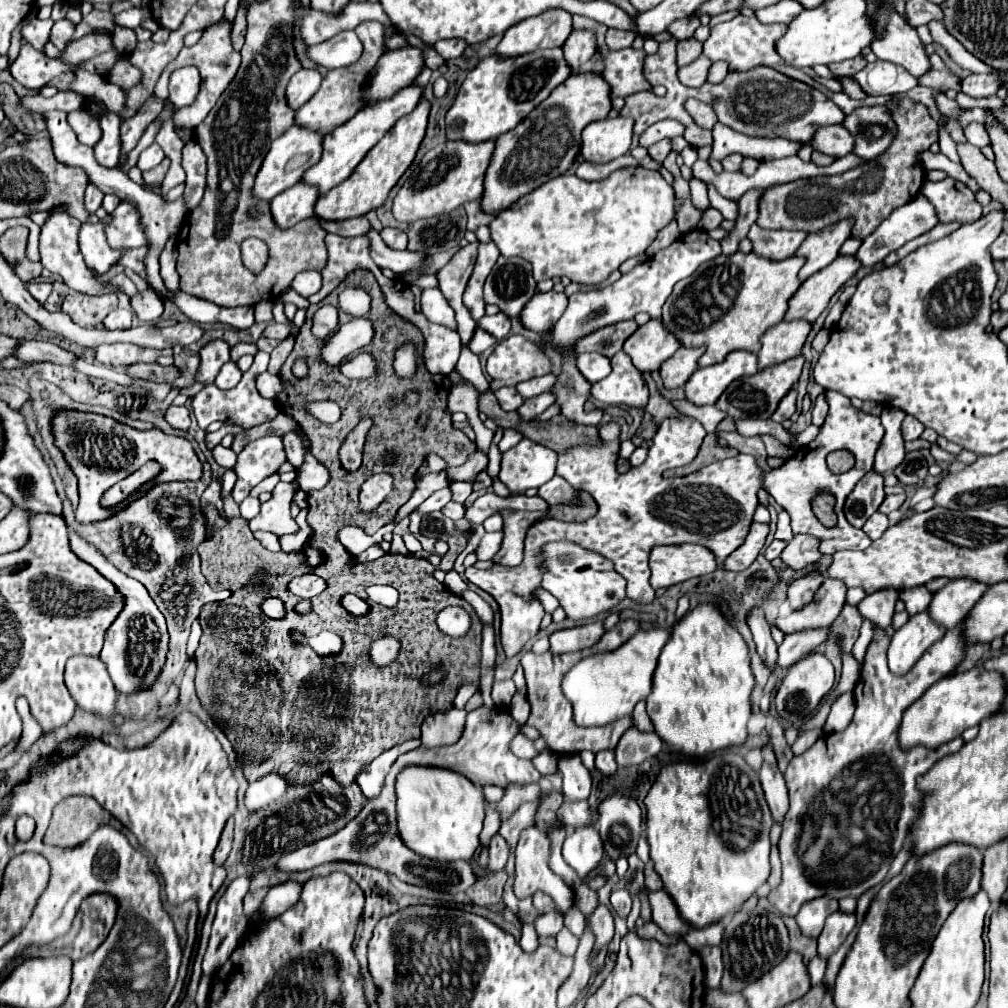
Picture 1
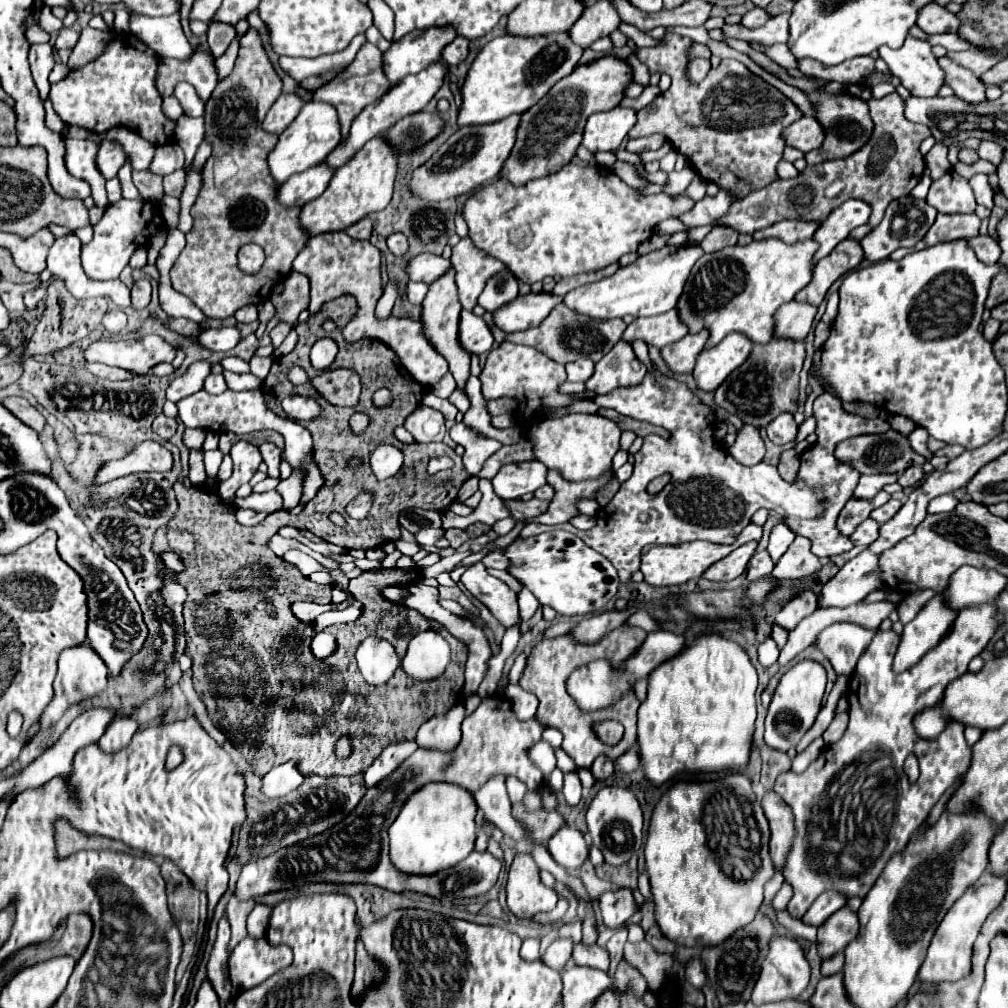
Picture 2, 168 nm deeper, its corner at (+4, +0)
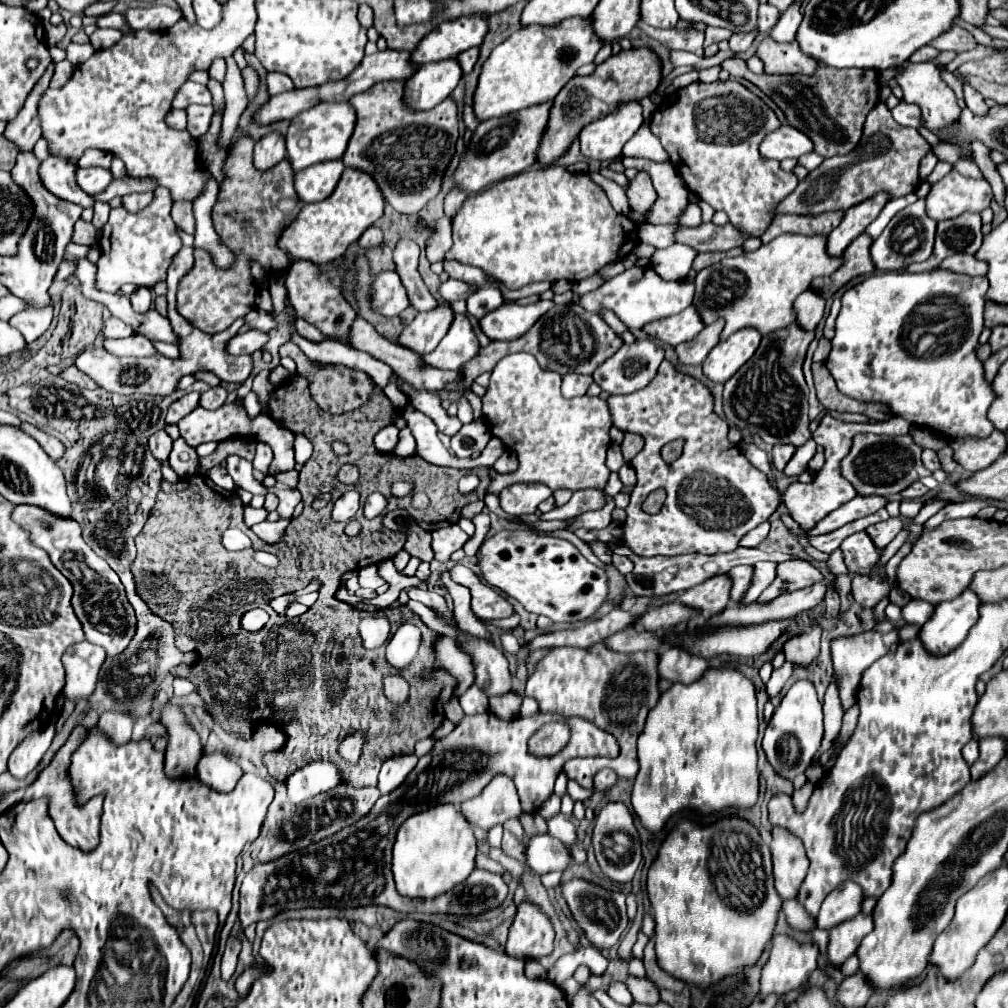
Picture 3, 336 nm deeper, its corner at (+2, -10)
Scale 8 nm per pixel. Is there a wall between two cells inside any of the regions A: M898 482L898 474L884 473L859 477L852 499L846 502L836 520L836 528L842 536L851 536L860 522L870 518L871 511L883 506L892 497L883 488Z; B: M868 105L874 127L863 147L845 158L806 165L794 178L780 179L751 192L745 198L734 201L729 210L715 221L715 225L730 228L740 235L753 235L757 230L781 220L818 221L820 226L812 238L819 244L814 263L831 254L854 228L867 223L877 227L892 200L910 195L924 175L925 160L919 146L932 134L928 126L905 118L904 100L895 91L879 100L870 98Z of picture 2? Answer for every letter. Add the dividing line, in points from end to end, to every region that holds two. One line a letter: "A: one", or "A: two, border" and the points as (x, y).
A: two, border (883, 490), (879, 491), (871, 499), (852, 499)
B: two, border (820, 222), (837, 205), (850, 198), (862, 199), (870, 207), (868, 222)

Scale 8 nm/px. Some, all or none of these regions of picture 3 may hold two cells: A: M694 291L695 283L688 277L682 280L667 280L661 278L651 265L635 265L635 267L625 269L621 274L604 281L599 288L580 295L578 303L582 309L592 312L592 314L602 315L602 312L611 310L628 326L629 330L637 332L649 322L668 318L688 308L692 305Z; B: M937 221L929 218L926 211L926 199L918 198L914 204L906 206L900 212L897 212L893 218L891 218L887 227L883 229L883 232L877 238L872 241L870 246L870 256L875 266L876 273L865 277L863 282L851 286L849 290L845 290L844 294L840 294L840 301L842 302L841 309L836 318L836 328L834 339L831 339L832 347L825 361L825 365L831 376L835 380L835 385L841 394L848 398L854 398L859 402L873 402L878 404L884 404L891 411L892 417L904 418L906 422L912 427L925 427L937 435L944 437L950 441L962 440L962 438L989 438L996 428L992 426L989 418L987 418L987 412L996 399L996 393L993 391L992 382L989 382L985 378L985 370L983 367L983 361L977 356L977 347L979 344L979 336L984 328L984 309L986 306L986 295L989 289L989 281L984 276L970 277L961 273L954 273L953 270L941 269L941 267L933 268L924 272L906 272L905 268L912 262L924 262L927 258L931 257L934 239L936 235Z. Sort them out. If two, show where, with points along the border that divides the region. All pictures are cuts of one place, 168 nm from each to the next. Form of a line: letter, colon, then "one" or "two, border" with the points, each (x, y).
A: one
B: two, border (904, 271), (890, 271), (877, 272)

